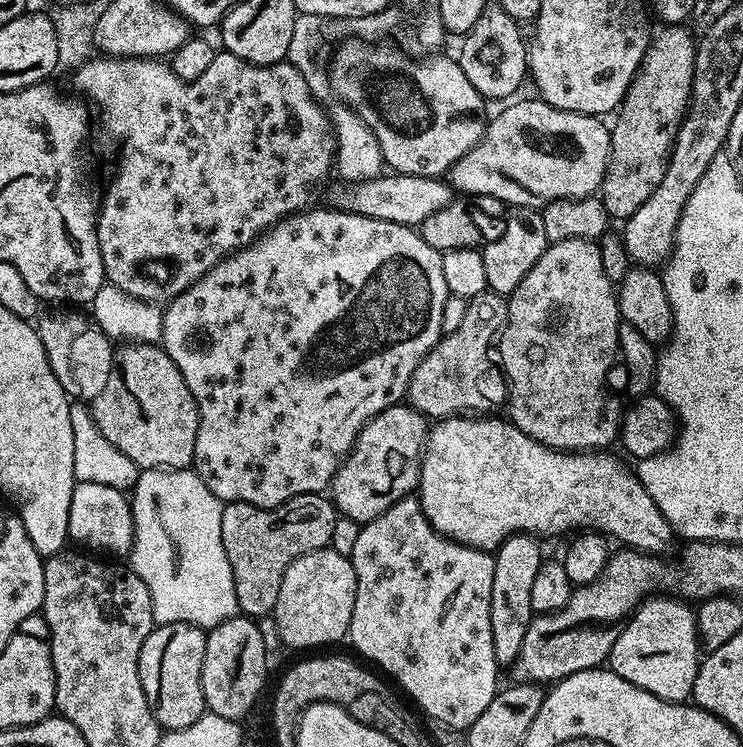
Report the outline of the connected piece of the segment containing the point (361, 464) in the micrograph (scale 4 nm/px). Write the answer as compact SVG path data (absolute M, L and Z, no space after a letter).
M404 402L392 404L368 421L332 479L330 499L335 511L363 526L409 495L420 483L422 445L429 431L425 416Z

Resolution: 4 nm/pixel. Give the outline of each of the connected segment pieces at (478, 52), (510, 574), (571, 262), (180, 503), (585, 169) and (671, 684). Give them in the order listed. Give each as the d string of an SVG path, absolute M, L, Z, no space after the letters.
M492 2L489 3L487 10L483 12L482 15L480 15L480 17L478 18L478 22L474 22L474 26L470 29L468 35L463 37L461 44L464 45L462 45L460 48L460 56L458 55L458 63L460 65L461 70L463 70L466 74L466 78L468 78L474 86L474 90L478 90L480 92L481 97L483 97L485 101L504 99L504 101L507 101L509 98L515 97L517 95L517 93L515 94L515 92L523 86L524 80L526 84L526 77L528 76L528 49L526 47L526 36L523 36L523 34L520 33L520 28L521 25L514 18L510 18L510 14L506 14L505 12L503 12L503 10L500 8L499 3Z
M527 534L511 536L496 550L494 559L494 586L490 598L490 630L494 634L494 658L497 665L511 666L516 663L522 650L522 638L534 619L530 604L530 590L533 589L535 575L542 565L540 548L535 539Z
M563 240L557 244L549 243L548 248L534 262L530 274L518 282L518 286L513 290L512 295L507 297L508 321L504 323L504 330L498 337L498 348L500 344L499 367L502 369L505 381L508 385L507 407L512 407L511 423L516 425L522 434L526 434L530 439L537 440L539 444L544 444L553 450L604 450L609 446L608 436L604 433L604 420L600 417L600 411L604 408L604 394L606 395L605 380L607 371L612 364L617 363L618 349L618 330L622 319L620 307L617 304L617 289L606 278L606 270L602 270L602 254L600 253L599 243L591 240Z
M191 467L146 468L141 471L130 493L132 506L131 571L142 578L150 590L152 619L157 625L192 624L211 630L237 619L240 607L234 594L234 574L222 546L222 514L224 504L202 482Z
M539 98L517 99L509 103L491 121L487 121L484 139L477 142L457 164L452 165L450 184L457 193L468 196L489 196L504 204L517 204L520 208L543 209L554 200L582 200L599 193L604 183L608 155L612 145L609 125L599 116L587 116L581 112L563 112L551 108Z
M653 599L645 602L633 611L630 619L621 627L614 642L612 652L607 658L611 671L616 672L623 680L654 694L663 700L684 702L691 697L694 678L702 663L700 636L696 633L696 612L687 603L663 604Z

